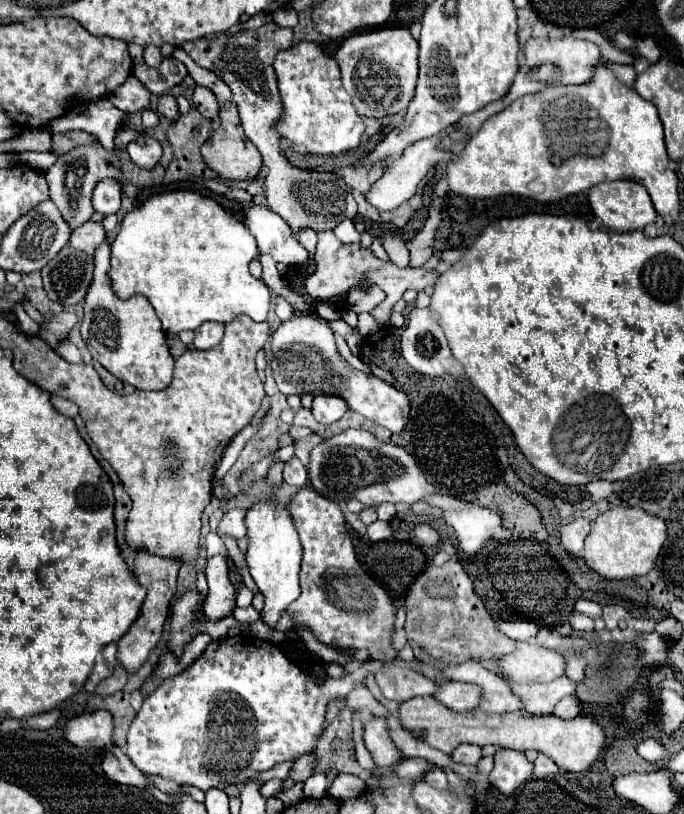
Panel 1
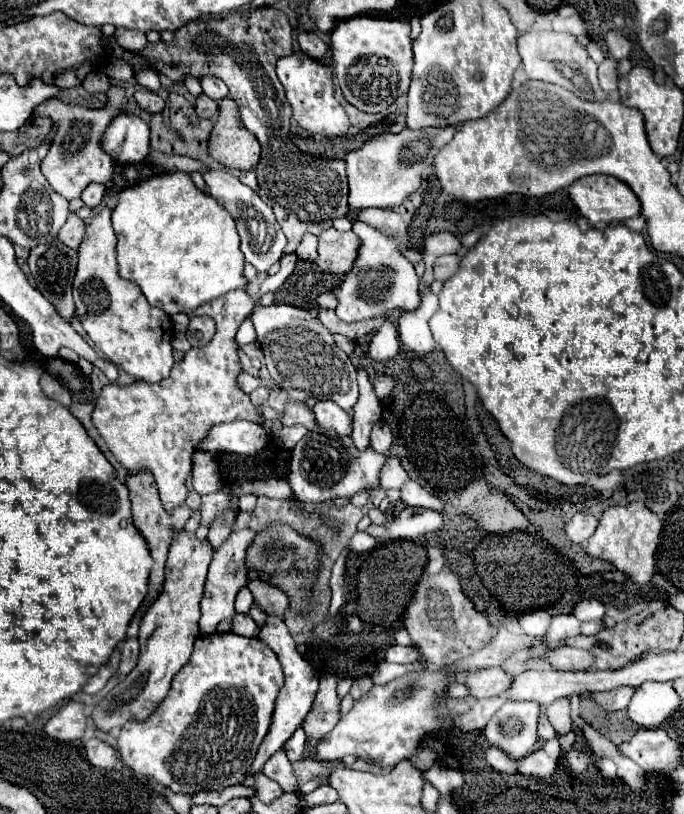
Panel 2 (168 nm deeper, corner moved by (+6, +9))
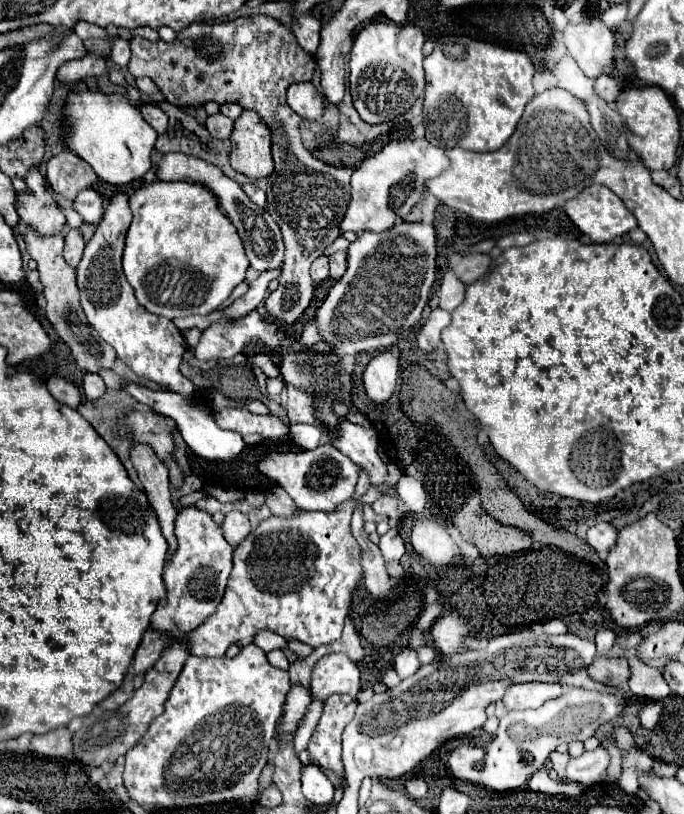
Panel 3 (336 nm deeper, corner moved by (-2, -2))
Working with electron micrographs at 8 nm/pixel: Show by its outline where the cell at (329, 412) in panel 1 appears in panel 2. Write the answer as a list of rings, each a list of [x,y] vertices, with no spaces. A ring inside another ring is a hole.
[[[320,400],[312,408],[316,416],[318,428],[334,430],[338,436],[350,436],[352,434],[352,414],[344,412],[336,402],[332,400]]]

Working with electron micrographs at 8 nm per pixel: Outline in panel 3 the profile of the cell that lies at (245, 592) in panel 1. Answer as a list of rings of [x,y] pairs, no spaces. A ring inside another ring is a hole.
[[[258,631],[256,635],[254,635],[254,645],[258,645],[262,651],[272,651],[272,649],[284,649],[286,647],[286,641],[284,641],[284,637],[280,637],[278,633],[274,633],[274,631]]]

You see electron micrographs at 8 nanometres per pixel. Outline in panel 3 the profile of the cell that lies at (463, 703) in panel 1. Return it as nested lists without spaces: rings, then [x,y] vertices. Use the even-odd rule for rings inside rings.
[[[514,683],[506,689],[502,697],[502,705],[508,711],[520,711],[520,709],[536,709],[548,699],[554,699],[562,695],[560,685],[552,683]]]

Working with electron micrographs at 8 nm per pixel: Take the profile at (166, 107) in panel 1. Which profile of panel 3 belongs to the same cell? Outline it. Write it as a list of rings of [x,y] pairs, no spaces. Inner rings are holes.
[[[146,103],[140,107],[142,111],[142,117],[156,129],[158,135],[162,135],[168,127],[168,115],[158,107],[158,105],[152,105],[152,103]]]

